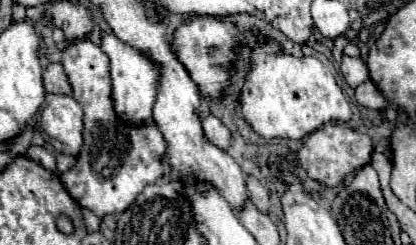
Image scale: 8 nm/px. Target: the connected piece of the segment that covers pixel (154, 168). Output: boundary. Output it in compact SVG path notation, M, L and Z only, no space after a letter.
M75 40L63 50L61 64L65 68L65 74L69 78L69 84L73 88L73 98L83 108L83 148L77 156L77 164L61 174L61 182L65 184L65 190L73 196L73 200L79 206L89 208L93 214L103 218L105 214L121 214L125 212L133 200L143 192L143 188L151 182L157 182L165 174L165 138L155 122L131 126L121 122L117 118L117 112L113 110L113 98L111 98L111 74L109 74L109 58L107 54L93 44L91 40Z

